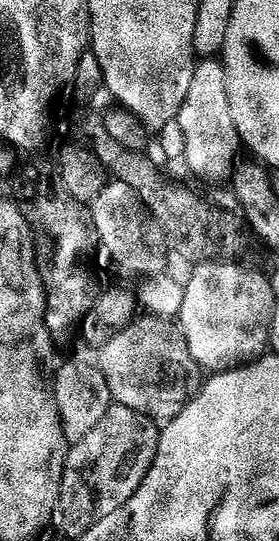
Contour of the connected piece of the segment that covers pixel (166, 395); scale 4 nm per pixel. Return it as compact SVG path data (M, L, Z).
M142 316L114 330L108 341L98 346L97 364L114 404L143 413L156 423L166 423L199 389L201 370L193 355L189 355L182 333L170 320Z

